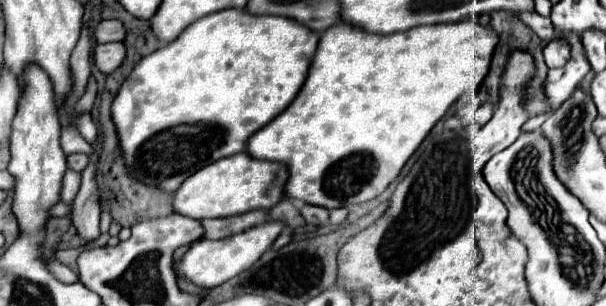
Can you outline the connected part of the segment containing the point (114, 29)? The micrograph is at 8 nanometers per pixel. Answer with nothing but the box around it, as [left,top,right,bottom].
[94,20,124,44]

